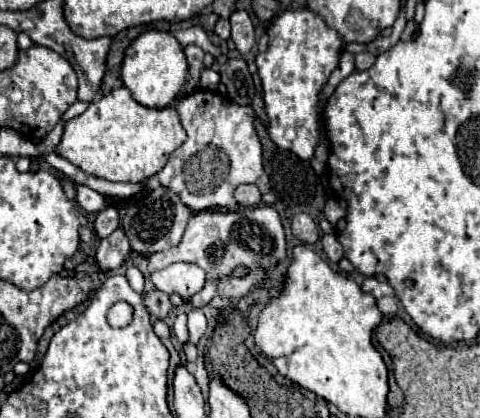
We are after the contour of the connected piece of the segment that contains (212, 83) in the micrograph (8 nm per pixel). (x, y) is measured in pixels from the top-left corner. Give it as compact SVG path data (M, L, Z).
M206 68L206 70L200 74L200 88L202 88L202 90L214 90L218 82L220 82L220 74L218 74L216 70Z

